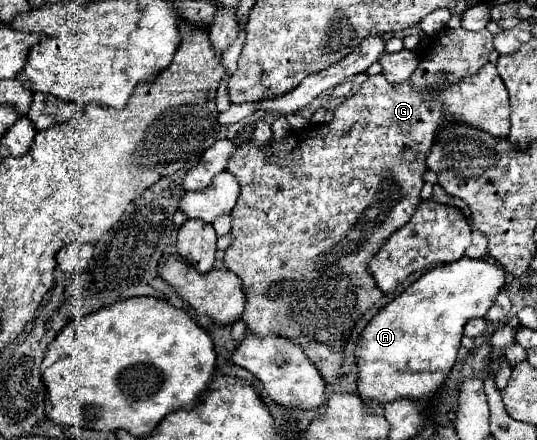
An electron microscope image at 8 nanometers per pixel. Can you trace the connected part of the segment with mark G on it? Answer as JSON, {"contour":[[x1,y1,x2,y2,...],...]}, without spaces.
{"contour":[[485,64,477,74,465,76,459,82,455,82,453,76,443,74,439,84,441,84,439,90,437,88,427,88,427,92,419,92,419,90,413,88,411,80,405,80,403,84,389,84,383,74,367,76,367,80,361,84,359,92,353,94,351,98,345,98,335,108,335,118,329,124,311,124,311,126,301,128,301,130,291,130,283,140,269,140,265,146,257,146,255,140,247,140,229,158,227,172,237,176,237,182,241,186,241,196,239,196,239,200,237,200,233,212,231,212,231,218,233,218,233,226,231,226,233,242,225,250,223,262,225,262,227,270,235,272,243,280,243,288,245,288,245,296,247,296,247,306,245,306,245,312,243,312,243,320,245,320,247,328,251,328,257,334,279,332,281,336,287,336,293,342,301,344,305,354,309,356,309,360,319,368,325,382,335,382,341,376,339,364,343,360,343,348,345,348,347,336,351,334,355,322,383,296,383,292,375,286,375,280,369,276,367,266,369,266,369,260,377,254,377,248,381,248,381,244,397,228,405,226,409,222,409,216,413,216,413,212,417,210,417,204,421,202,421,186,425,184,423,174,427,172,425,158,427,158,427,152,433,148,437,132,441,132,441,128,447,122,463,122,463,124,467,124,471,128,477,128,481,132,489,132,495,138,507,138,509,136,509,96,507,96,507,88,505,88,501,76,497,74,495,64]]}

